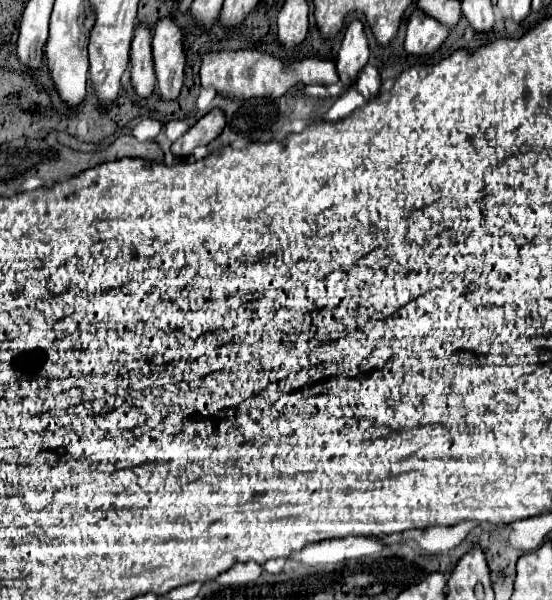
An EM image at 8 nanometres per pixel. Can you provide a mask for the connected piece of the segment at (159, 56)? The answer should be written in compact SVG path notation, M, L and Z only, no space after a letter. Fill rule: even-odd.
M169 18L159 20L153 28L153 60L161 98L177 100L183 86L185 52L181 44L181 30Z

